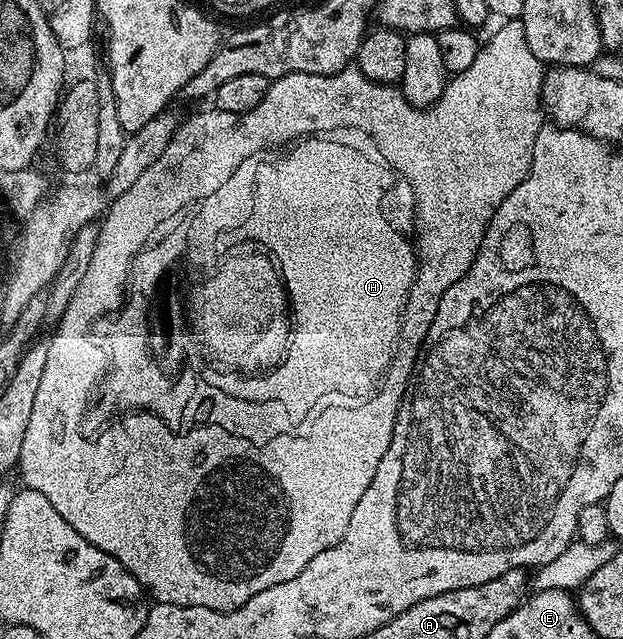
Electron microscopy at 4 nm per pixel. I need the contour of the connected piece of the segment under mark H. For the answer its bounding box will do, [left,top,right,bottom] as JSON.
[19,19,547,611]

